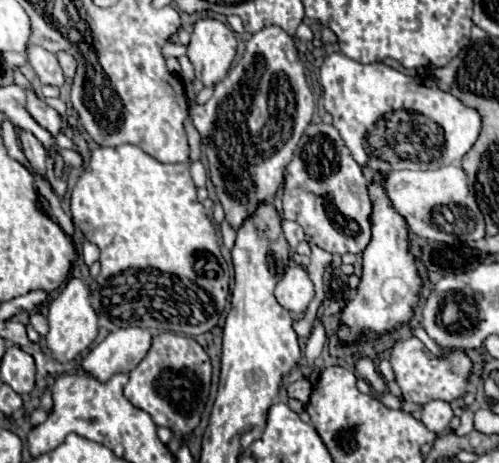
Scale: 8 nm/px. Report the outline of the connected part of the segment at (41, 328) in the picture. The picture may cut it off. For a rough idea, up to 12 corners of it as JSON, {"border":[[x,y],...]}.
{"border":[[35,313],[29,320],[32,327],[45,336],[49,326],[46,317]]}

